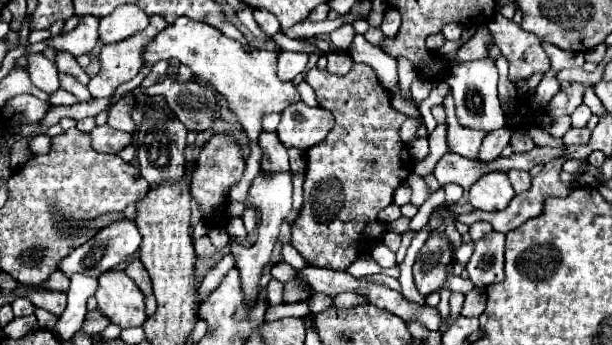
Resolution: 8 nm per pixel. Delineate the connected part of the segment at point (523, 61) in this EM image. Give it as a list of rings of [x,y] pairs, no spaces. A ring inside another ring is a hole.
[[[494,16],[488,28],[510,64],[510,80],[518,82],[534,72],[550,70],[550,60],[534,34],[522,30],[514,20],[504,16]]]

